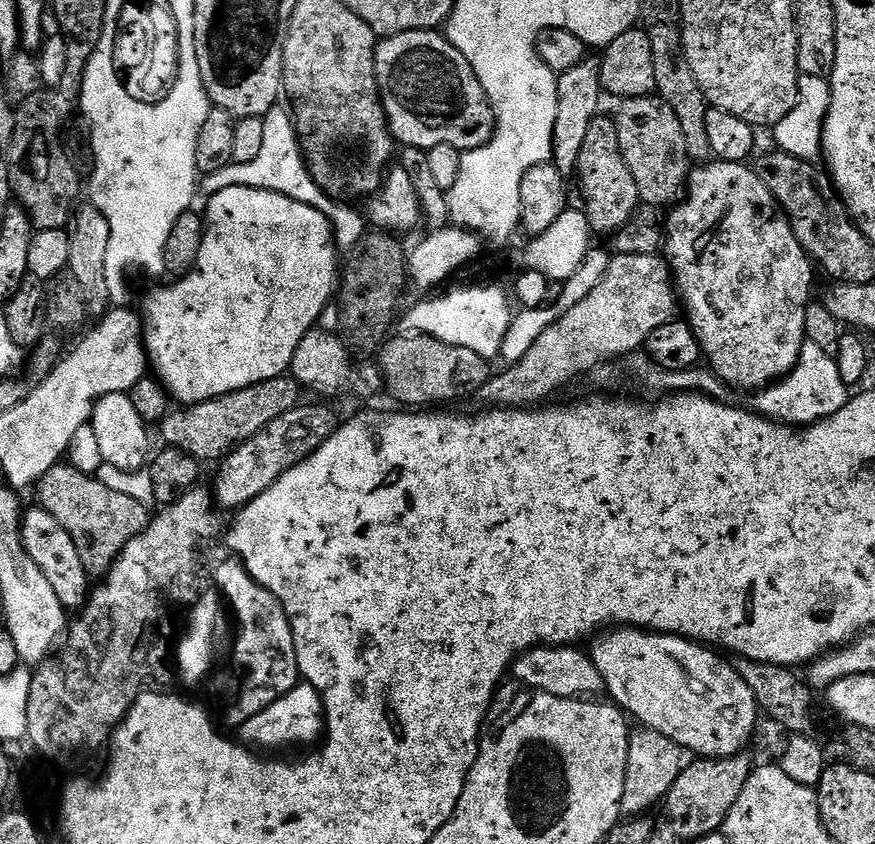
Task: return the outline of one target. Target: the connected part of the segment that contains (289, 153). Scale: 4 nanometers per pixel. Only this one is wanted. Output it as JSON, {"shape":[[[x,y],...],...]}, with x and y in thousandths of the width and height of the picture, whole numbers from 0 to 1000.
{"shape":[[[323,126],[310,128],[305,137],[301,139],[303,149],[302,177],[296,179],[295,187],[280,194],[266,193],[259,200],[258,211],[261,218],[272,220],[286,220],[309,225],[318,230],[327,230],[327,235],[336,235],[338,239],[350,239],[350,244],[359,244],[359,249],[370,251],[373,258],[379,264],[379,274],[384,276],[384,291],[389,296],[401,296],[403,291],[418,278],[418,261],[401,246],[401,241],[385,239],[376,235],[366,224],[363,216],[352,200],[352,193],[347,190],[347,179],[343,177],[343,162],[338,160],[338,148],[333,132],[329,133]]]}

